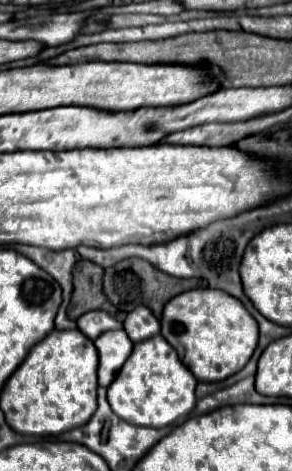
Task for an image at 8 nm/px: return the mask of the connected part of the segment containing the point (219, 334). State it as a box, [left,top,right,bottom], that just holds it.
[160,288,258,382]

